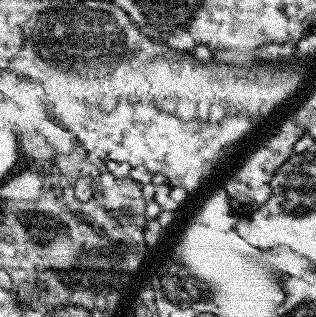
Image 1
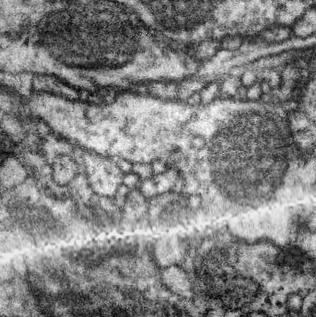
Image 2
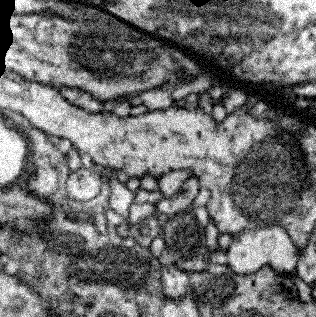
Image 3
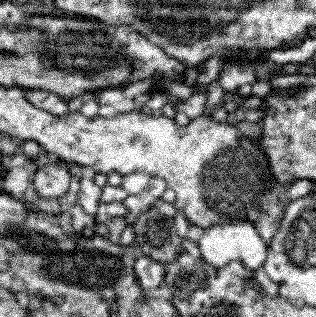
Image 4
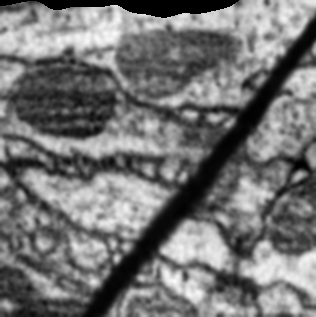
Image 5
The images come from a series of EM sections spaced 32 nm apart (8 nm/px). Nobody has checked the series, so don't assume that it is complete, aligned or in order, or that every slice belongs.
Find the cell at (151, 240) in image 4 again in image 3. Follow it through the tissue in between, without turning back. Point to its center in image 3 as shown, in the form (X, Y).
(186, 241)

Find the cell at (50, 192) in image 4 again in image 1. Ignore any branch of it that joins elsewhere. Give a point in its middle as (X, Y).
(82, 191)

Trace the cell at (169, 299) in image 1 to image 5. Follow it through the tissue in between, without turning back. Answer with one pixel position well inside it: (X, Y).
(170, 301)

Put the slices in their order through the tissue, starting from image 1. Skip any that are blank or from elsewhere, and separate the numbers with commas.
1, 5, 2, 3, 4

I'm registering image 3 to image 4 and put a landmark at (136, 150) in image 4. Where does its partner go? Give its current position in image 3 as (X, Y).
(171, 147)

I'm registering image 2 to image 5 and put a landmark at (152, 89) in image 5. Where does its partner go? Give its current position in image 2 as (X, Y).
(176, 22)

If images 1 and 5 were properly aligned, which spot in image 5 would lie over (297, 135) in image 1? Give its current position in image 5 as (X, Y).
(290, 170)

